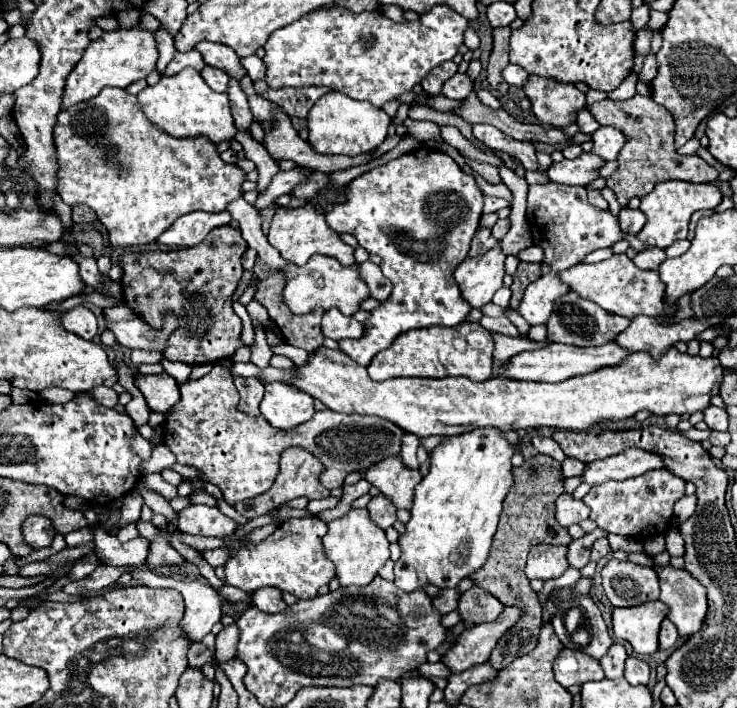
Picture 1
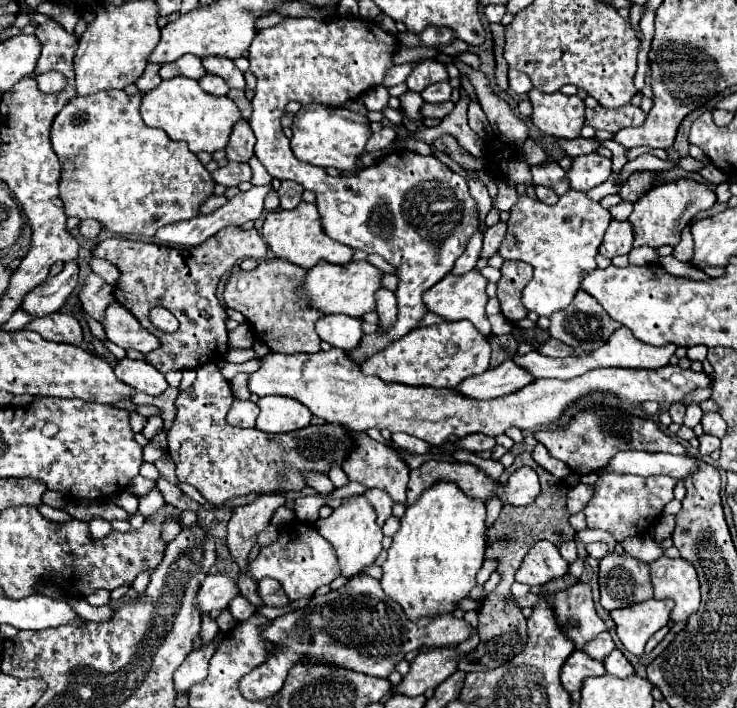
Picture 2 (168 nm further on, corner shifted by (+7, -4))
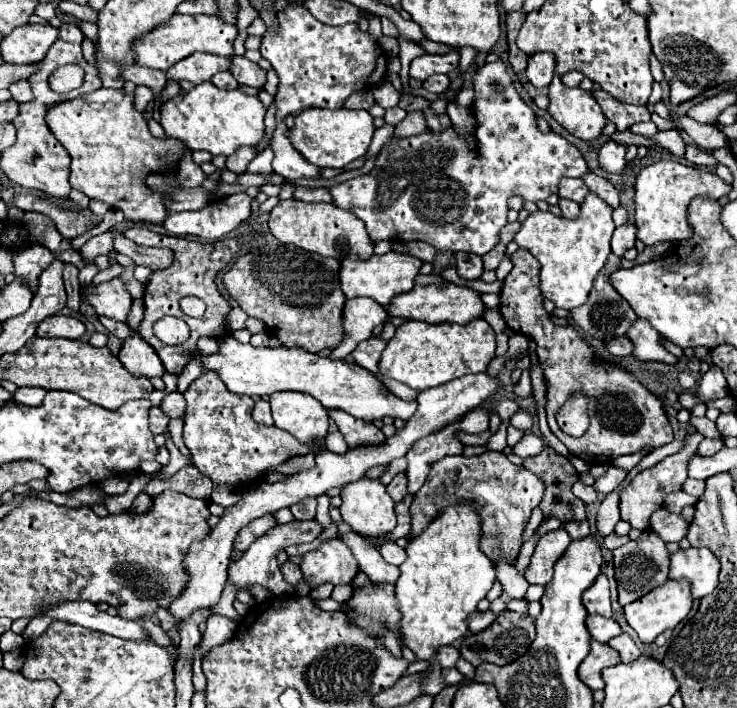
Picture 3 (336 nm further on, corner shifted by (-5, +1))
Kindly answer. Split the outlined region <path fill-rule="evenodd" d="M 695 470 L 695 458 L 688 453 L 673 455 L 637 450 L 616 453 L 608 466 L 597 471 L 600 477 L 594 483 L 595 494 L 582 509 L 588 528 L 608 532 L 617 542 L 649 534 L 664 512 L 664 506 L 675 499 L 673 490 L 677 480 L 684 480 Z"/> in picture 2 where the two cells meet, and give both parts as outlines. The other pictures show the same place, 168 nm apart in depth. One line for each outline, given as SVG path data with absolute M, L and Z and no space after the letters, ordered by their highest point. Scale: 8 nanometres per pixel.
M623 450L616 453L608 466L597 471L598 476L605 474L630 474L652 477L667 476L684 480L696 470L695 458L688 453L673 455L671 453Z
M605 474L598 477L595 494L582 509L590 529L612 534L617 542L635 535L649 534L664 512L664 506L675 499L673 495L677 479L667 476L642 477L630 474Z

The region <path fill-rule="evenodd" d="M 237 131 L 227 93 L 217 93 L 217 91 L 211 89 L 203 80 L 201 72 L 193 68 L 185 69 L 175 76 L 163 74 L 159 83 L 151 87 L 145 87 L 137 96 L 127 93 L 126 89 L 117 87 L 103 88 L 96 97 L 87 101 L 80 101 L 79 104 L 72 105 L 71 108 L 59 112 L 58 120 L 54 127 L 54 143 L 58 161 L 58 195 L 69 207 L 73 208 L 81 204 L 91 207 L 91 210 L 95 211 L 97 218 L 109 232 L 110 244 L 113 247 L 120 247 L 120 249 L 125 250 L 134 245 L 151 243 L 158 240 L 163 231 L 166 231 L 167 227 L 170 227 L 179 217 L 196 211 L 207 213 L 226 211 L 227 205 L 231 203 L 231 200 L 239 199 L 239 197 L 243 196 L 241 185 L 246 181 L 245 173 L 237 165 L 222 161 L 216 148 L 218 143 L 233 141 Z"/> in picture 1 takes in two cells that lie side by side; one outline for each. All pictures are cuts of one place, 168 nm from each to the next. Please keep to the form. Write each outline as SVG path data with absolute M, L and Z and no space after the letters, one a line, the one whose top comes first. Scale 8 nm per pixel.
M188 68L175 76L162 75L159 83L145 87L139 94L138 106L151 124L176 138L206 138L217 146L234 140L238 129L230 109L227 93L217 93L203 80L201 72Z
M106 87L96 97L87 101L80 101L79 104L72 105L69 109L61 110L54 127L54 143L58 161L58 195L61 196L61 199L69 207L73 208L81 204L91 207L91 210L95 211L97 218L105 225L105 229L109 232L110 244L113 247L120 247L123 250L134 245L145 245L146 243L158 240L163 231L167 230L167 227L170 227L175 220L183 215L187 215L187 213L196 211L207 213L226 211L227 205L231 203L231 200L239 199L244 194L241 185L246 181L245 173L237 165L222 161L214 143L211 143L206 138L176 138L171 134L167 134L160 127L150 123L149 119L147 119L138 106L138 97L127 93L126 89Z

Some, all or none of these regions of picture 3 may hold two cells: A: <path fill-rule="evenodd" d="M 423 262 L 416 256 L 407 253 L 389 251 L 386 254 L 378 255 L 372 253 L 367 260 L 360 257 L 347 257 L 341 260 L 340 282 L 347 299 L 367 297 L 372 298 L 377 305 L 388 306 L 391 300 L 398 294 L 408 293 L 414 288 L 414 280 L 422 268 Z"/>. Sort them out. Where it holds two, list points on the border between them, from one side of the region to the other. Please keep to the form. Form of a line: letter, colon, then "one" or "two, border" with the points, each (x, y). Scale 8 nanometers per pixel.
A: one

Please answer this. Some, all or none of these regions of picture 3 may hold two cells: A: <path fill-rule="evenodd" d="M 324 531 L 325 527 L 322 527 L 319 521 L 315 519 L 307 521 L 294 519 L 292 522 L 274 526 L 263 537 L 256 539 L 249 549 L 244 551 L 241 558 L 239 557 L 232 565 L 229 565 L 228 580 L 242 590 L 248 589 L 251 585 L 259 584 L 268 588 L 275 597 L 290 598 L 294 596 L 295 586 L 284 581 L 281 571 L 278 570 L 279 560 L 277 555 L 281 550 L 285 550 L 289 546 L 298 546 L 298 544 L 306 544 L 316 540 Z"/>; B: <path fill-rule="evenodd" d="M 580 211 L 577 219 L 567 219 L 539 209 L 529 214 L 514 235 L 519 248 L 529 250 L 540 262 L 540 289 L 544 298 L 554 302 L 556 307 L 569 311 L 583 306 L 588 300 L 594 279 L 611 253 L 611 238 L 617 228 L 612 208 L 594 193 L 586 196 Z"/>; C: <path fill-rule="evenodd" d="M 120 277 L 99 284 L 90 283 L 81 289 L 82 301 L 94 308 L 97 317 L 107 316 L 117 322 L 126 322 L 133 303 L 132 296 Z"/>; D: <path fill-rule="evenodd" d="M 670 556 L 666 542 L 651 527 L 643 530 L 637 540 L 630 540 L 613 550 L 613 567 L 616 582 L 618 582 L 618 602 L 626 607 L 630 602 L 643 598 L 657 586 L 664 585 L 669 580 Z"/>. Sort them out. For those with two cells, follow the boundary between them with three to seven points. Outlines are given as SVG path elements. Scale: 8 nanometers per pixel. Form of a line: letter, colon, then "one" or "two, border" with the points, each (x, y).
A: one
B: one
C: one
D: one

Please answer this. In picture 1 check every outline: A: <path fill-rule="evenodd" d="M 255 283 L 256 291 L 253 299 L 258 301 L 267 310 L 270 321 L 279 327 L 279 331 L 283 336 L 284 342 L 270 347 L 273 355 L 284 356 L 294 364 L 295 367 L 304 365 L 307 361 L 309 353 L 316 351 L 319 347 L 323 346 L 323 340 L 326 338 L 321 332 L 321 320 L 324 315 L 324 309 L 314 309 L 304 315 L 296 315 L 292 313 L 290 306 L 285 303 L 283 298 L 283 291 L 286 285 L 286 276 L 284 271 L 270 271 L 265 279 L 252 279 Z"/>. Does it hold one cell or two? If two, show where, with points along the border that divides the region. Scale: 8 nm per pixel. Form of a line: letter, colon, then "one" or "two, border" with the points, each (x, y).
A: two, border (284, 342), (299, 346), (308, 353)

